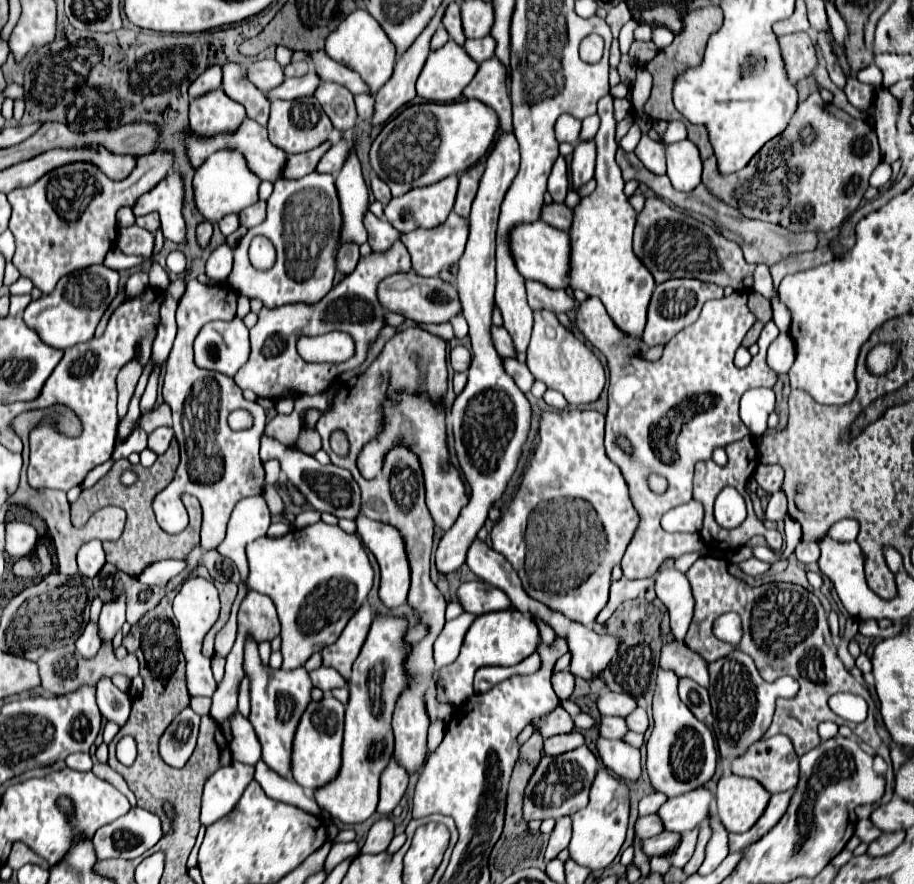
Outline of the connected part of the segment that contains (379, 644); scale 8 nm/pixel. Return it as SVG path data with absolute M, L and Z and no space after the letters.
M375 615L367 641L353 663L353 675L349 679L349 703L345 711L345 739L343 739L343 765L339 777L315 791L319 807L327 809L333 819L355 825L369 819L379 801L379 777L393 755L393 729L391 717L397 699L409 687L407 657L411 645L403 639L407 633L407 617Z

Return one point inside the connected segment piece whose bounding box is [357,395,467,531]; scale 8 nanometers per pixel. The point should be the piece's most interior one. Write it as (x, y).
(414, 420)

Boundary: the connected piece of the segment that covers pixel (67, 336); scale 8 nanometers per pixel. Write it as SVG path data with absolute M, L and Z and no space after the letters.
M91 265L87 269L63 277L51 295L43 295L41 299L31 301L23 313L23 319L41 337L43 343L57 349L69 349L77 343L93 339L93 333L103 313L115 299L117 291L119 291L119 273L105 265Z

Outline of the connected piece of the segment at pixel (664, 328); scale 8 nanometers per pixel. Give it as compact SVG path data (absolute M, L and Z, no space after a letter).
M671 279L655 287L655 293L651 297L649 305L649 315L647 315L647 327L643 331L643 341L647 347L655 345L665 345L677 331L683 327L689 327L699 319L701 307L709 299L721 299L723 289L719 285L703 283L699 279Z

